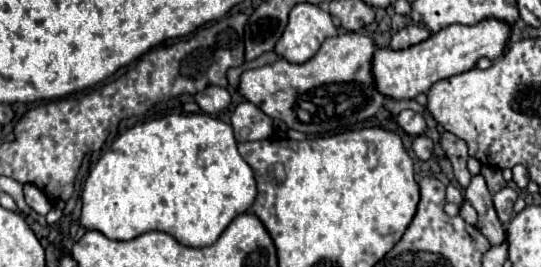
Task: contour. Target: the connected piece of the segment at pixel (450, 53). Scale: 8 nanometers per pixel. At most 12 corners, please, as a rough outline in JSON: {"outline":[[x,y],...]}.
{"outline":[[494,17],[448,25],[408,49],[378,49],[386,97],[436,81],[500,59],[512,27]]}

